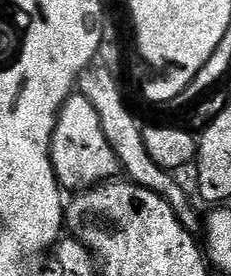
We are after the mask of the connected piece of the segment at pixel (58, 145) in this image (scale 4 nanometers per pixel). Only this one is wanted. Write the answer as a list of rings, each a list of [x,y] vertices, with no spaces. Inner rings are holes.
[[[71,93],[58,112],[58,122],[54,124],[50,140],[50,158],[59,186],[66,191],[81,191],[91,185],[101,185],[119,172],[116,155],[104,135],[104,127],[100,127],[100,115],[96,115],[96,107],[92,107],[82,93]]]

